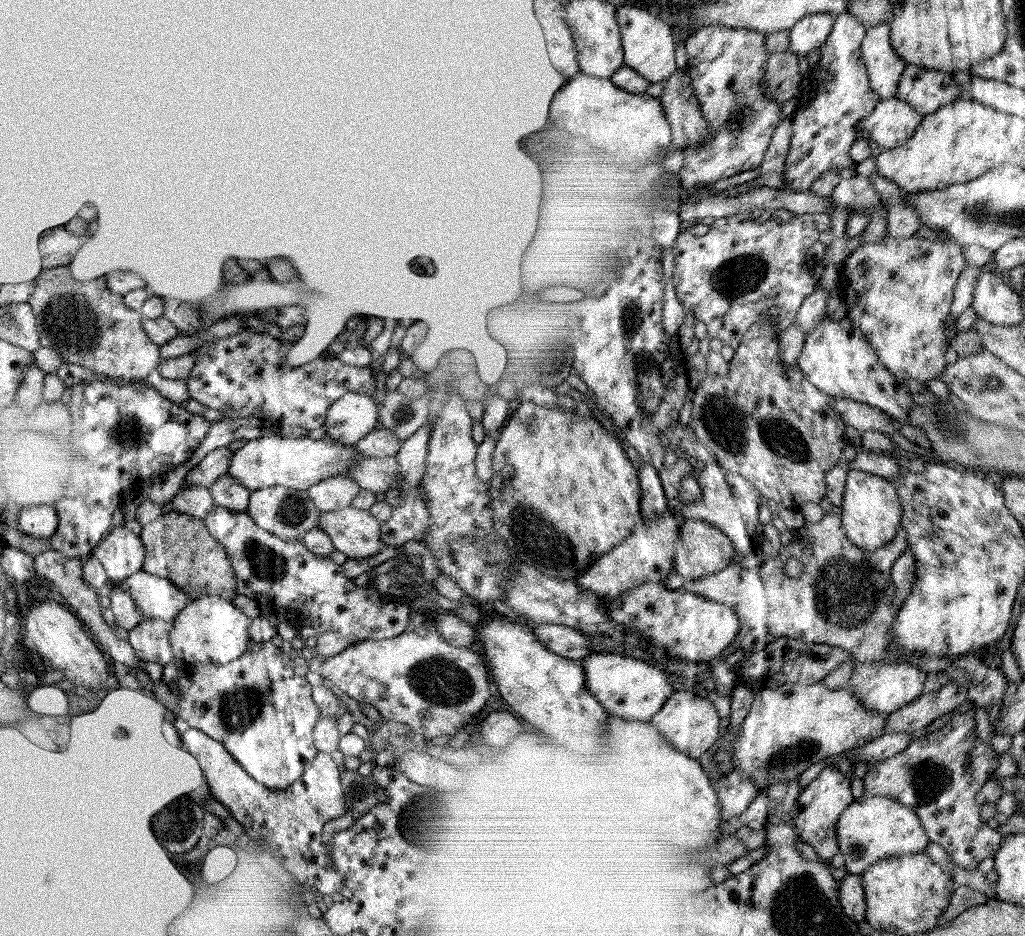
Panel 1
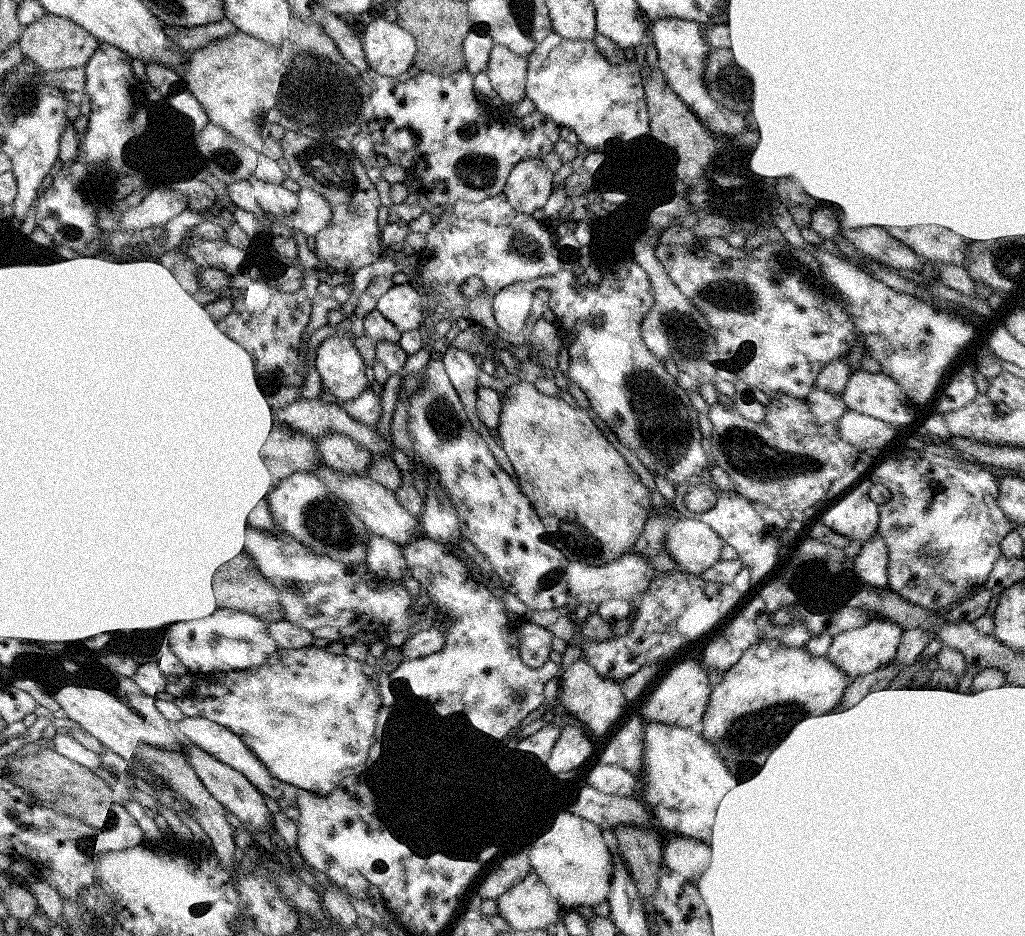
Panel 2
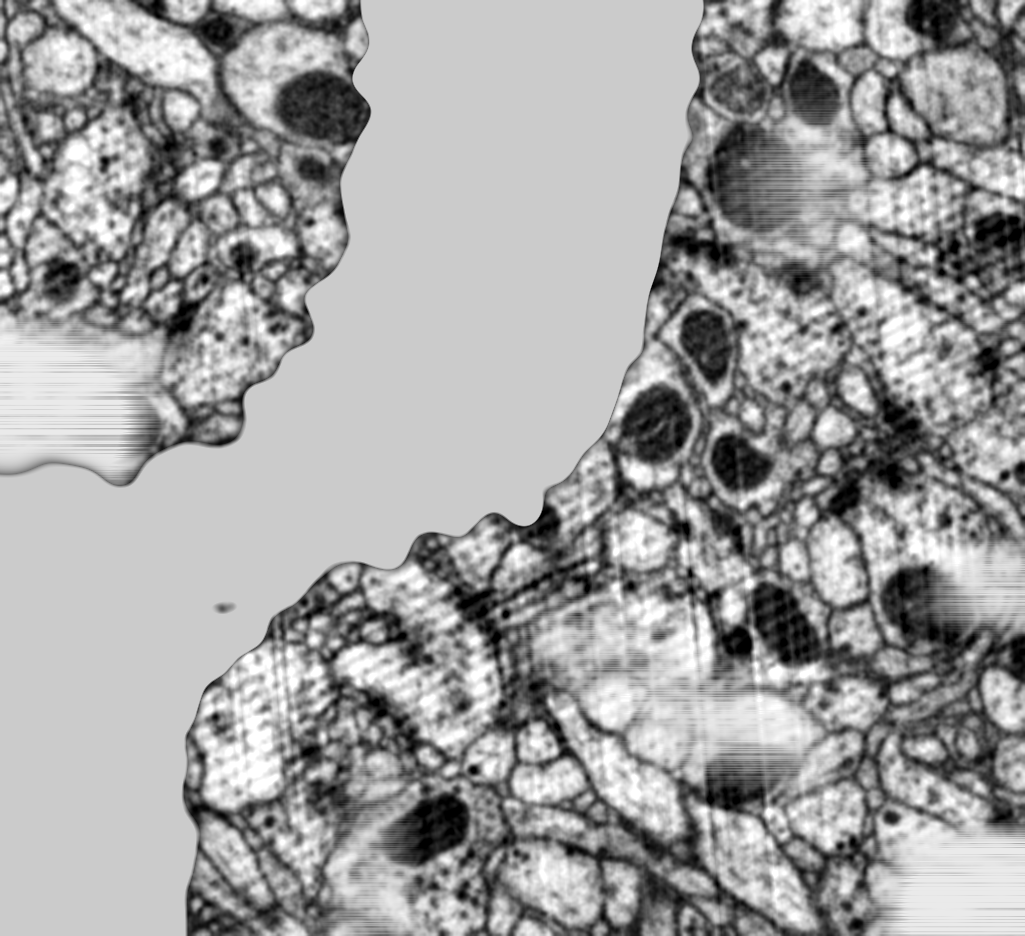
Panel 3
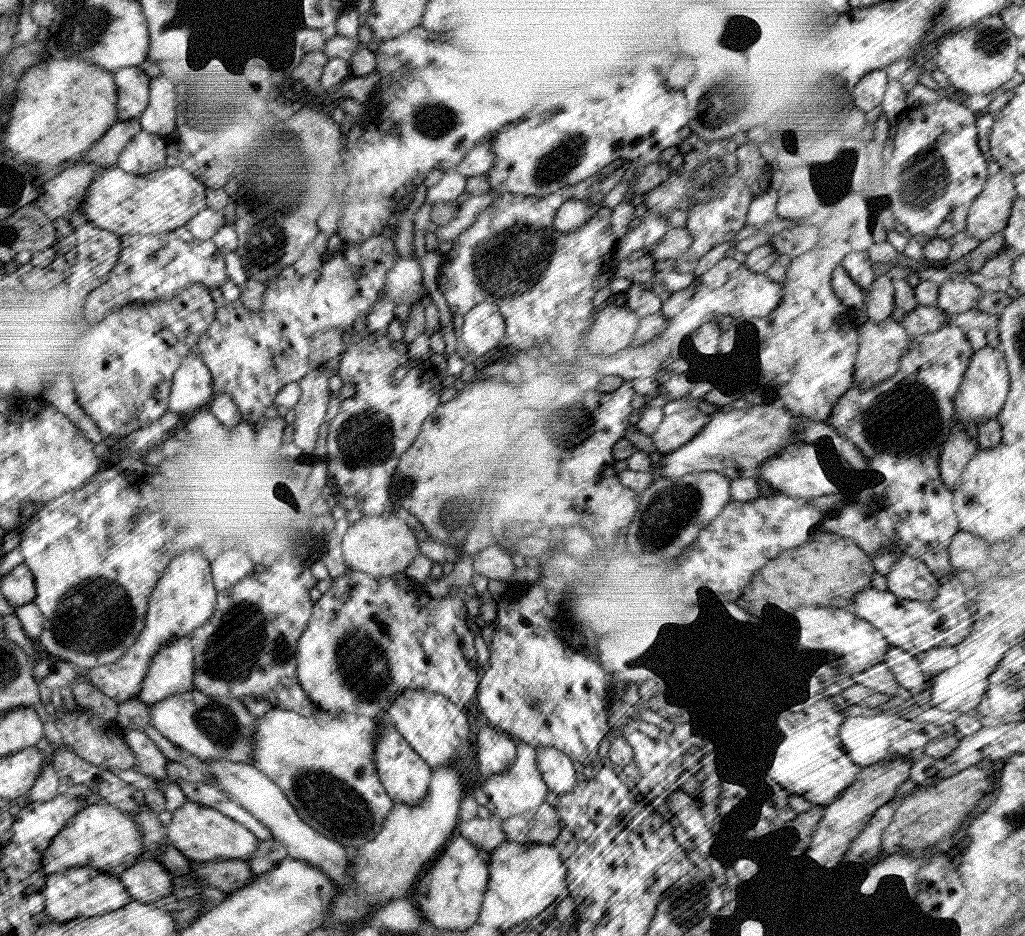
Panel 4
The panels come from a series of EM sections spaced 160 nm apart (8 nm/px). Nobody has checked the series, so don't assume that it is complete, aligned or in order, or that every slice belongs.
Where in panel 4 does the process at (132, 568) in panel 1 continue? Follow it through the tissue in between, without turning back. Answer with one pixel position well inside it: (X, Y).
(910, 581)

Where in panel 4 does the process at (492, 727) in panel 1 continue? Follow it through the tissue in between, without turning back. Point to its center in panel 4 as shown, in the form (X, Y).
(558, 773)

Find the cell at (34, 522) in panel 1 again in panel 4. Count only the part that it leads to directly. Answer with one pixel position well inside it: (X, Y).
(967, 552)

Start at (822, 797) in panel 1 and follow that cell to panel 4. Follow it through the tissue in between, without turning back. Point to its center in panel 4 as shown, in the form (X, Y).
(204, 832)

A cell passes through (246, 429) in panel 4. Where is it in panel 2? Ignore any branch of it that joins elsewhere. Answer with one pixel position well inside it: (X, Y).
(827, 406)

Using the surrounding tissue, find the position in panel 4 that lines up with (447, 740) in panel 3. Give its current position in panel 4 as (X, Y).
(571, 732)

